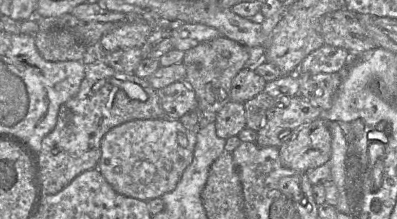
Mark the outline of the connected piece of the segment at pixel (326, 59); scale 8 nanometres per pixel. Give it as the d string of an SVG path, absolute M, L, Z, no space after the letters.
M323 44L303 59L297 73L343 73L353 61L346 49Z

